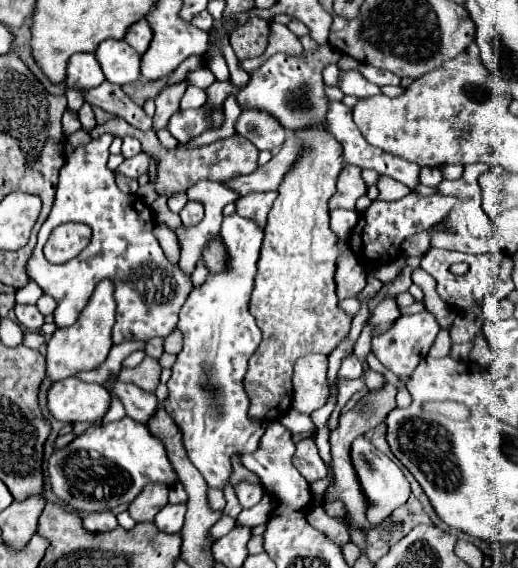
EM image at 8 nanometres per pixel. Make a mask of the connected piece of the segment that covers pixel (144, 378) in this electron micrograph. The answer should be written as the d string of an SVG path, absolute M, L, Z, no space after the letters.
M145 357L137 367L123 367L119 379L123 379L123 383L133 383L143 391L153 393L155 387L159 385L159 375L161 375L159 359Z

